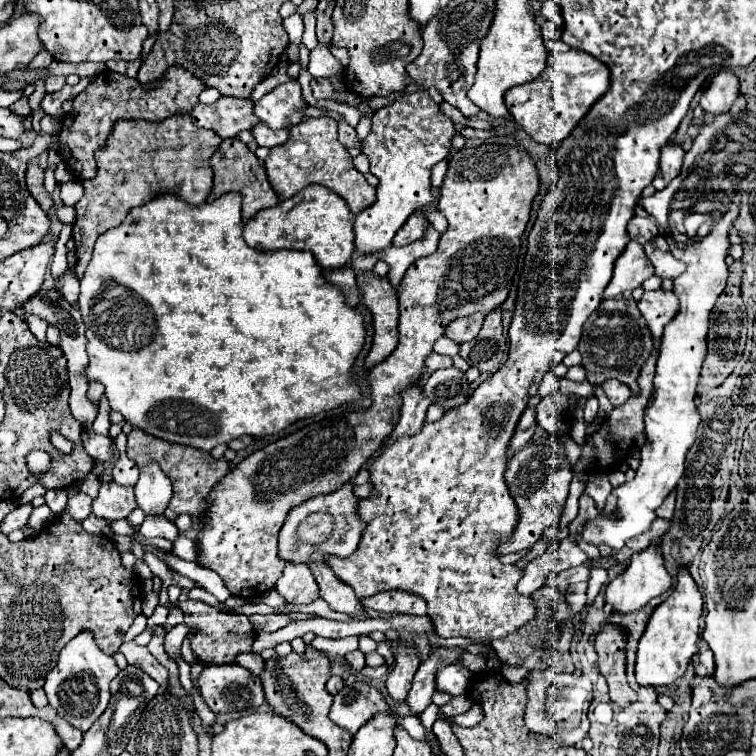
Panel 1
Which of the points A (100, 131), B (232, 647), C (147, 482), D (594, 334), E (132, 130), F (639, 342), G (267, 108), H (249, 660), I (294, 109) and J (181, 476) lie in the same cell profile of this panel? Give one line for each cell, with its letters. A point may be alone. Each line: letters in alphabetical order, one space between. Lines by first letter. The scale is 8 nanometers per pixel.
A
B
C
D F
E
G I
H
J

